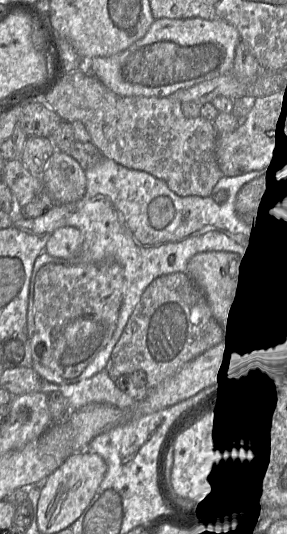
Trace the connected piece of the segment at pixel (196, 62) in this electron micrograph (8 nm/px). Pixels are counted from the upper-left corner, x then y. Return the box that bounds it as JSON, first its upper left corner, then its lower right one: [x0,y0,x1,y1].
[85,17,240,97]

